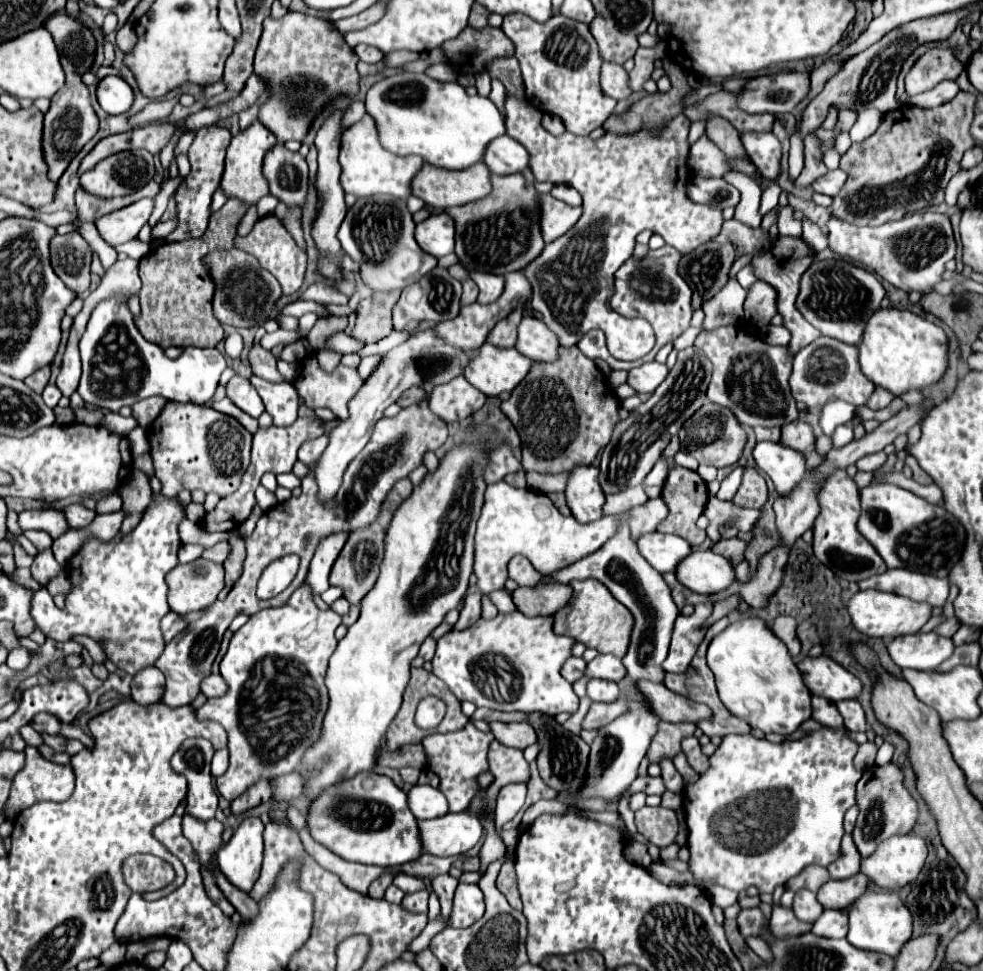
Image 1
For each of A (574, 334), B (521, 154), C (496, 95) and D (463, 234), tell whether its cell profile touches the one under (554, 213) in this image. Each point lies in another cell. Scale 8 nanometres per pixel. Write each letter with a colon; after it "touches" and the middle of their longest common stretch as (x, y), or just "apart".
A: touches (571, 228)
B: apart
C: apart
D: touches (540, 220)

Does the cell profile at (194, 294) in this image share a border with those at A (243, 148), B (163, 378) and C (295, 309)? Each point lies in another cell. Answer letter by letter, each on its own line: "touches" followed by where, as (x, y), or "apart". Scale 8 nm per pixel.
A: touches (240, 199)
B: touches (144, 336)
C: apart

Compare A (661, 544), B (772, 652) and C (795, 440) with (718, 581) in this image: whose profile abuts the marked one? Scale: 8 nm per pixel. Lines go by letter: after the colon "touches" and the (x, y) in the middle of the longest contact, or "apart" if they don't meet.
A: touches (682, 560)
B: apart
C: apart

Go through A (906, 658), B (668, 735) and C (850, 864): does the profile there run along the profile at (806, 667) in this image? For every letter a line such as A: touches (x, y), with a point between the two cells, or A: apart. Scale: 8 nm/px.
A: apart
B: apart
C: apart

